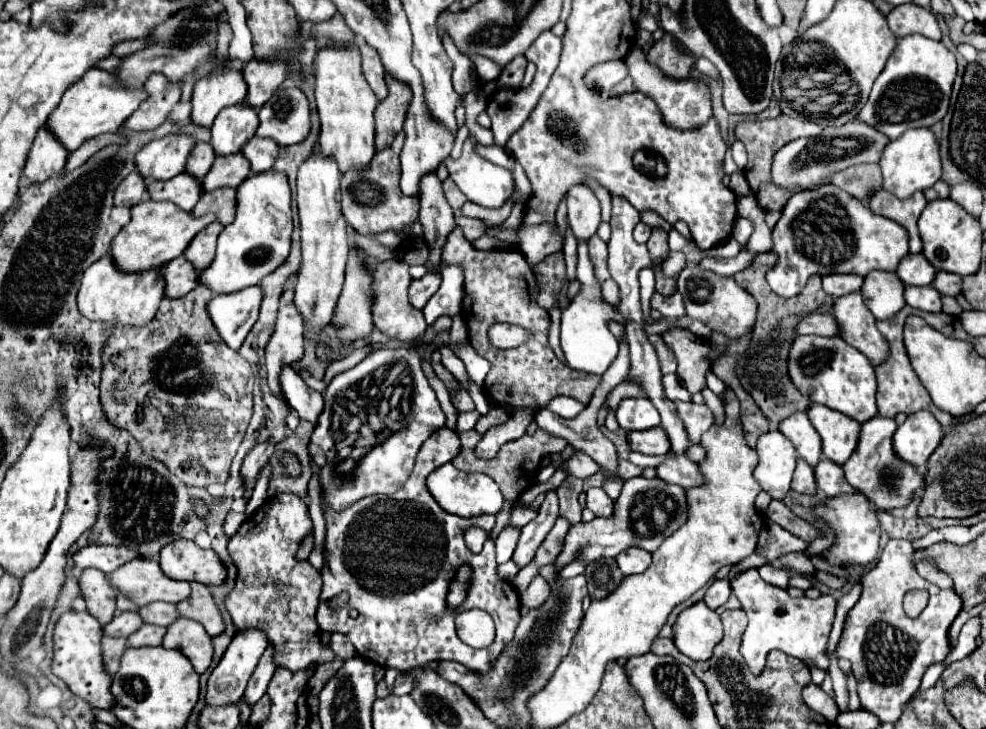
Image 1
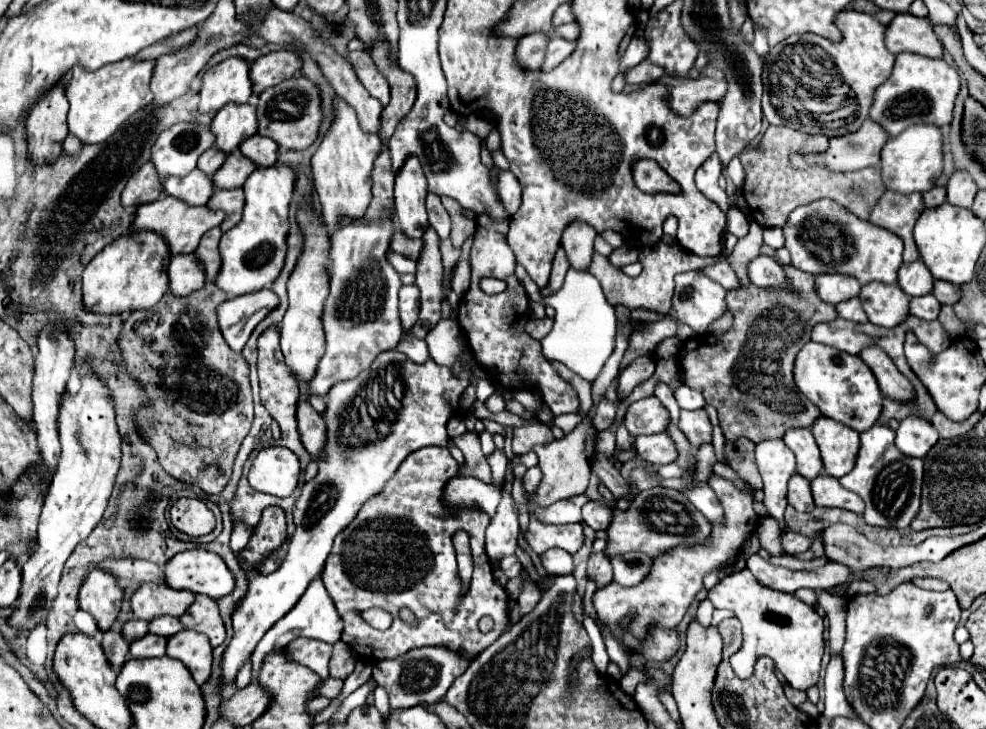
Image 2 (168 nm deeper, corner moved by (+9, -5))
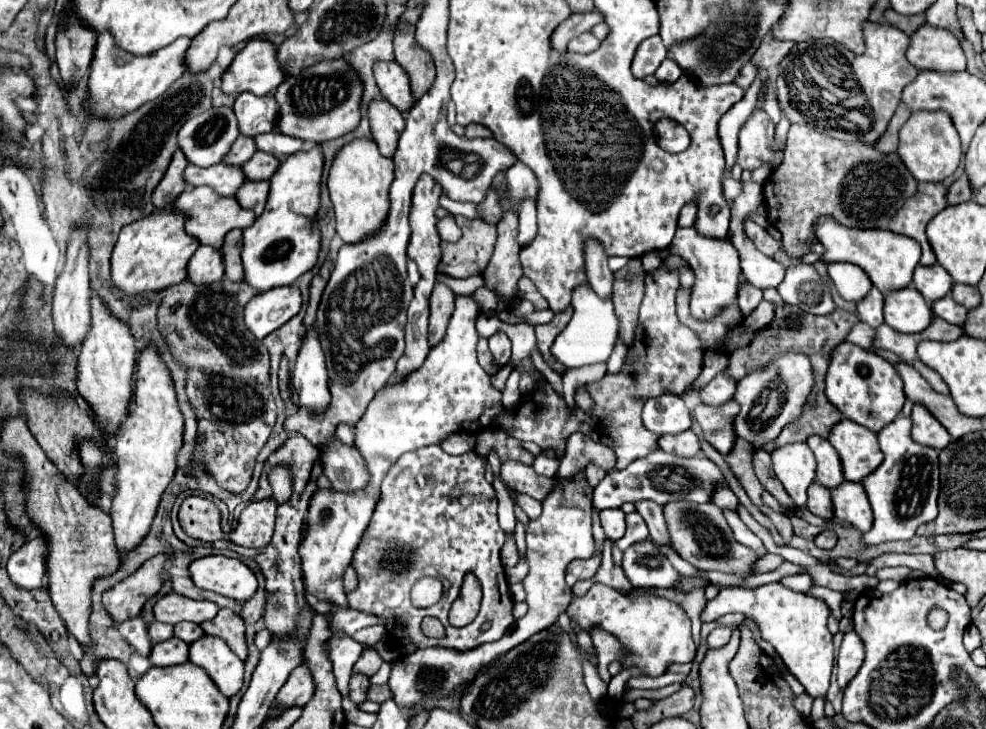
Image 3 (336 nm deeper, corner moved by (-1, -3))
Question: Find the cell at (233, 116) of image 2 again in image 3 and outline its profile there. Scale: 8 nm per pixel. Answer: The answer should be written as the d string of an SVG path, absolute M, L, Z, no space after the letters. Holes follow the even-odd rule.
M249 91L237 95L233 111L237 115L241 133L249 137L273 131L279 117L279 105L273 95L257 97Z

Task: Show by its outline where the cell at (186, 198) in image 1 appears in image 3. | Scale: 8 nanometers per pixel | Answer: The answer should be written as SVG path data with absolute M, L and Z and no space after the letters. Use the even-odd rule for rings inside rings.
M187 165L185 169L185 181L193 187L207 185L217 189L221 195L235 195L237 189L245 183L245 173L237 165L211 165L211 167L197 167L197 165Z

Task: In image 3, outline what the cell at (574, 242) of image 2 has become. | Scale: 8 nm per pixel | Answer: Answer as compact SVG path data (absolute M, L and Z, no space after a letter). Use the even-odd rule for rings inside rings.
M597 241L585 243L585 261L587 261L587 277L591 289L601 299L611 299L613 295L613 273L607 267L607 257Z

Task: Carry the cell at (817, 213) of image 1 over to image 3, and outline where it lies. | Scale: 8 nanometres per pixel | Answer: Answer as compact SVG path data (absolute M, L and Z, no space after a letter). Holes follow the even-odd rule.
M821 217L815 229L817 229L817 239L825 247L825 255L821 257L825 263L847 261L847 263L859 265L881 293L899 291L911 285L913 271L919 265L919 257L921 257L921 247L917 245L917 241L883 229L865 229L865 231L845 229L829 217Z

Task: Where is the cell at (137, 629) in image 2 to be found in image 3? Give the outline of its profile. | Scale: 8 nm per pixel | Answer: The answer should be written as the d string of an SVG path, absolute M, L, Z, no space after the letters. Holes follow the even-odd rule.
M155 621L155 623L149 625L149 637L151 637L155 643L167 641L169 637L173 637L173 627L171 627L171 625L161 625L159 621Z

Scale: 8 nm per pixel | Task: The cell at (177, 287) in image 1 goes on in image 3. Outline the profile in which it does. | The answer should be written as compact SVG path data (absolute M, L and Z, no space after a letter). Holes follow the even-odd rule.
M201 245L195 251L193 259L189 261L187 273L189 273L191 281L197 281L197 285L207 285L207 283L219 281L225 275L221 249L213 249L213 247Z

